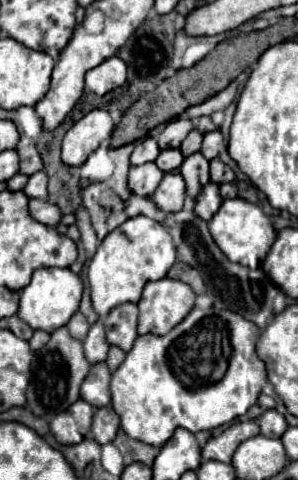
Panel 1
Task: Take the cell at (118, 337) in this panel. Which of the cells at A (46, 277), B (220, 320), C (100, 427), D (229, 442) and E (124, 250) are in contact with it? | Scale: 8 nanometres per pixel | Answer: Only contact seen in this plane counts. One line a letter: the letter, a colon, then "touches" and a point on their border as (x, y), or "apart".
A: apart
B: touches (133, 343)
C: apart
D: apart
E: touches (119, 305)

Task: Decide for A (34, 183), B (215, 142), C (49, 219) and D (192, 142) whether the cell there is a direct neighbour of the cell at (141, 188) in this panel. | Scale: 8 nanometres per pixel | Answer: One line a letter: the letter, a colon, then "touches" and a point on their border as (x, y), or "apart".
A: apart
B: apart
C: apart
D: apart

